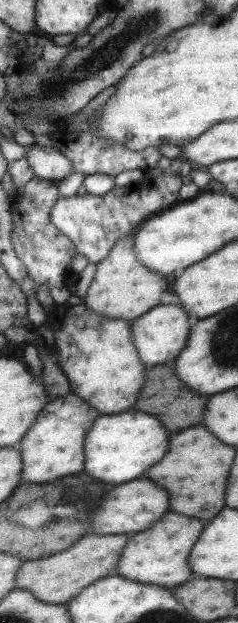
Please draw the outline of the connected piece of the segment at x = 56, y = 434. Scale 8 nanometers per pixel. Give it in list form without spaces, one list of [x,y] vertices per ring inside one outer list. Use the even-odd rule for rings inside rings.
[[[67,394],[51,400],[39,413],[31,428],[18,444],[23,458],[22,481],[43,484],[75,474],[85,468],[85,437],[97,419],[97,410],[89,406],[81,396]]]

